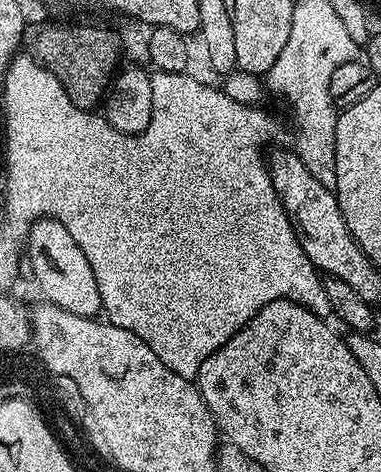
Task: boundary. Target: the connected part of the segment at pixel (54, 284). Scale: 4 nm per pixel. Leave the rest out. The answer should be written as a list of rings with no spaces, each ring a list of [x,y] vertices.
[[[42,217],[32,223],[30,234],[26,237],[25,256],[30,261],[30,269],[34,272],[34,281],[45,300],[52,302],[64,311],[72,311],[72,315],[97,318],[102,313],[100,287],[96,287],[96,275],[92,275],[92,267],[88,267],[88,259],[84,259],[84,251],[76,247],[76,239],[64,231],[64,223],[51,217]]]

